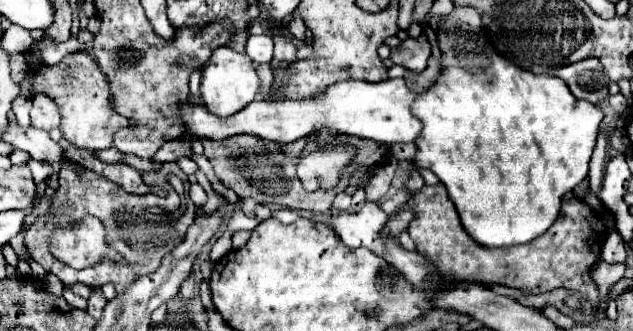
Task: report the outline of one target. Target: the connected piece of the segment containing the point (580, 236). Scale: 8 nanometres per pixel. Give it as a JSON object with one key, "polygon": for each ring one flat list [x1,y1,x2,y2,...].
{"polygon":[[437,183,435,187,425,185,411,199,411,207,413,207,415,217,409,223,409,235,415,241,417,253,421,253,431,265,435,265,435,271,437,271,435,277,439,277,439,281,443,281,443,283,469,281,469,283,479,283,479,285,505,285,505,287,513,287,513,289,523,289,523,291,533,293,533,295,563,287,563,289,581,293,591,303,593,309,599,307,599,291,597,291,595,281,591,279,591,269,599,261,601,247,603,247,605,237,607,237,607,227,605,227,601,215,597,215,587,203,577,199,573,193,563,195,559,219,541,237,537,237,531,243,521,245,521,247,503,247,503,249,489,249,489,247,483,247,479,243,473,243,473,239,463,229,459,215,455,211,455,205,451,203,443,183]]}

